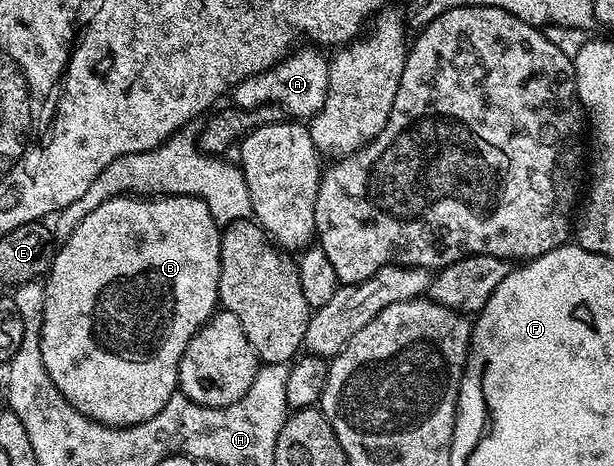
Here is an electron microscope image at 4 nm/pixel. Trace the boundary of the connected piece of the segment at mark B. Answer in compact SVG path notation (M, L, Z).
M177 193L167 197L117 197L98 205L98 209L91 211L80 222L78 229L74 229L74 233L59 244L44 283L46 305L40 334L40 352L46 373L50 373L50 381L54 381L62 397L66 397L66 401L70 401L78 413L111 427L133 427L142 421L150 421L150 417L154 417L154 413L161 411L166 401L177 394L182 353L186 345L190 345L192 336L212 318L218 307L221 232L216 216L210 213L204 200L192 195Z

